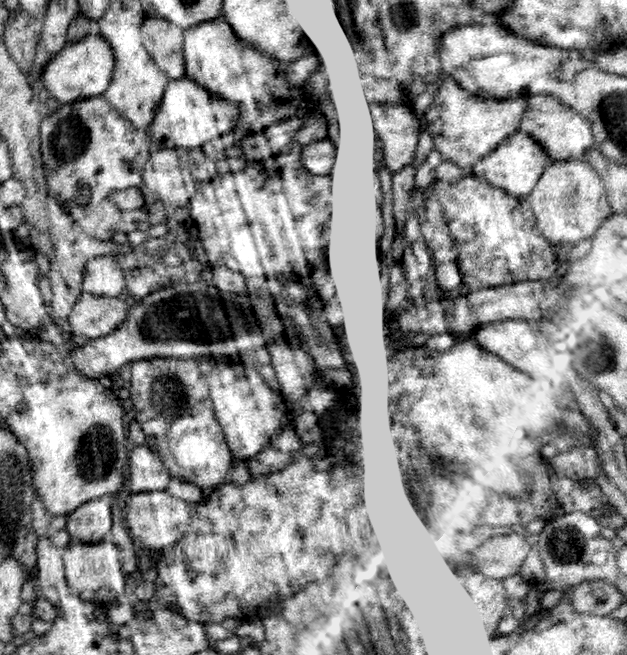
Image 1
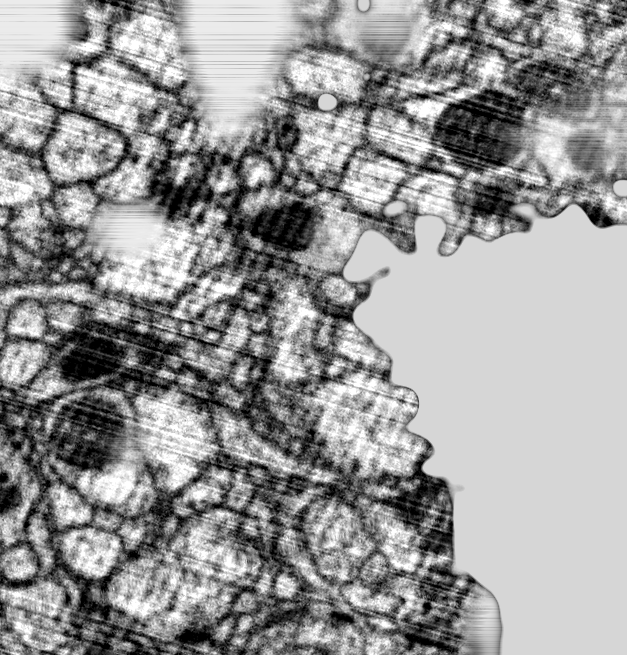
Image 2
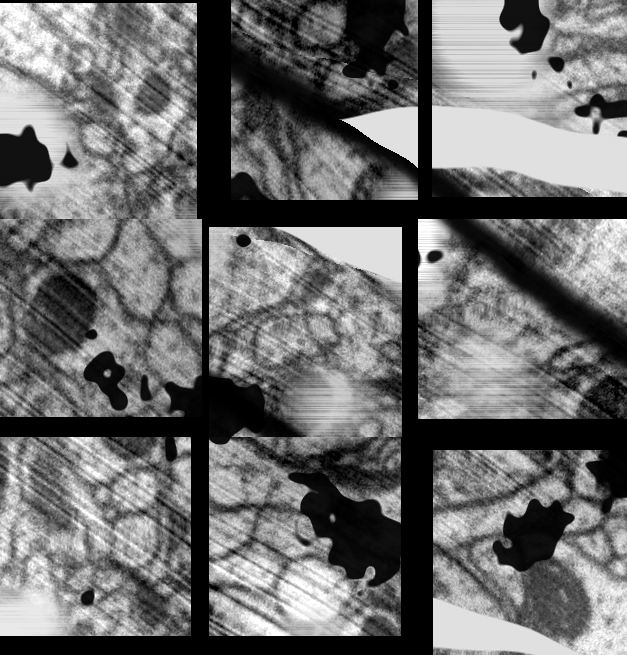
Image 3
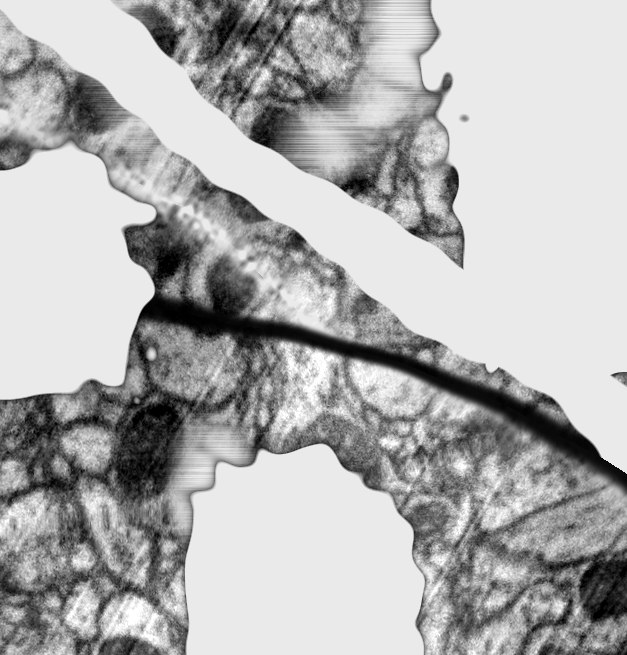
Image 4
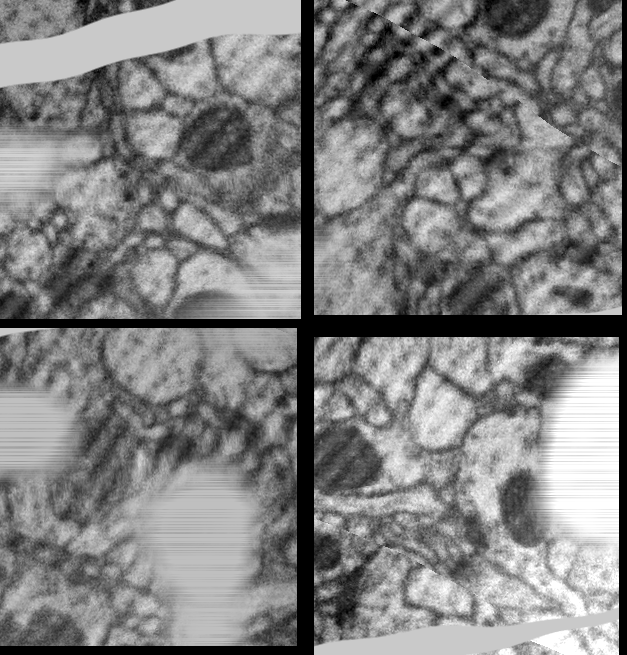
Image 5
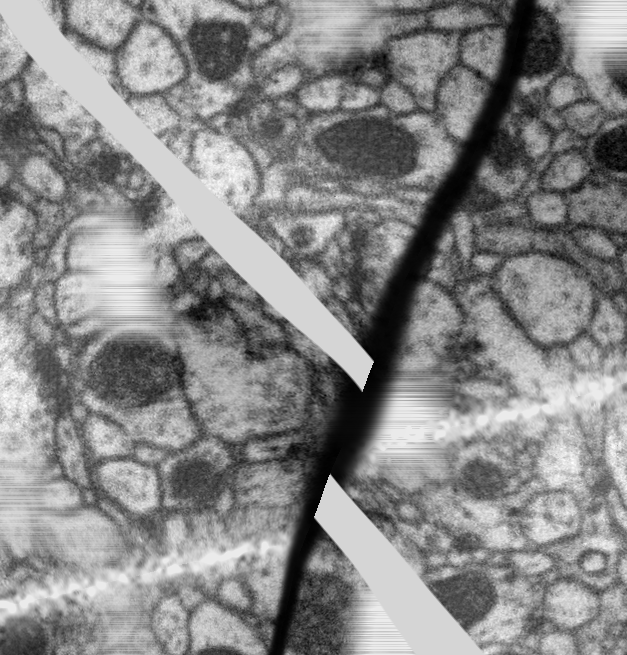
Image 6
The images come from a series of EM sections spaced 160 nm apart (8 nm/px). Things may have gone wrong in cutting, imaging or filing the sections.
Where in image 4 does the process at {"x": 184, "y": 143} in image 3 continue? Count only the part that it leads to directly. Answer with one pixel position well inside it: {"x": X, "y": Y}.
{"x": 325, "y": 52}

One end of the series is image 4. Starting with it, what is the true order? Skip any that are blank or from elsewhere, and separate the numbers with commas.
4, 5, 6, 2, 1, 3

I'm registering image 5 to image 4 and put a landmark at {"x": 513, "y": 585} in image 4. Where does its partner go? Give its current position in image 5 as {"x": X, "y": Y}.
{"x": 266, "y": 599}

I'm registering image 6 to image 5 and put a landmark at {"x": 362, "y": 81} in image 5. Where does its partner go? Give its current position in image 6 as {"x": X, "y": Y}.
{"x": 7, "y": 149}

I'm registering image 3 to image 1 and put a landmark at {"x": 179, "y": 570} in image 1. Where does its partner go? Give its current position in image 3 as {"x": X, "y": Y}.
{"x": 440, "y": 331}

